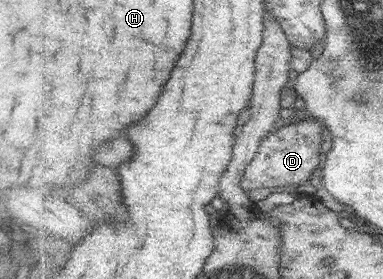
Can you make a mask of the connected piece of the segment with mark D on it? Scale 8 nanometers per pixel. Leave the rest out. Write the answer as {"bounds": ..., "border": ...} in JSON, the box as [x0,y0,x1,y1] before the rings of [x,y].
{"bounds":[243,118,325,190],"border":[[[309,118],[299,123],[290,120],[281,123],[269,136],[265,137],[257,158],[249,165],[243,187],[257,190],[257,188],[271,188],[284,186],[307,185],[315,176],[315,170],[321,167],[325,129],[321,121]]]}

